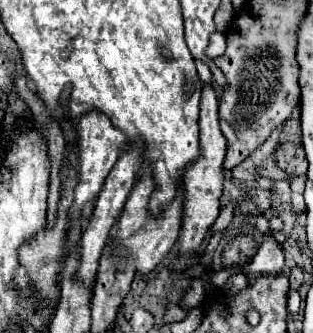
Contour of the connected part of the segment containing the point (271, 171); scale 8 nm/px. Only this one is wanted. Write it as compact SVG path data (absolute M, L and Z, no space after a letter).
M269 155L263 163L261 163L261 167L257 169L257 173L259 173L259 177L271 177L271 179L277 179L277 181L293 181L297 175L289 175L289 173L285 173L283 169L279 169L277 165L275 165L275 161L273 161L273 155Z

